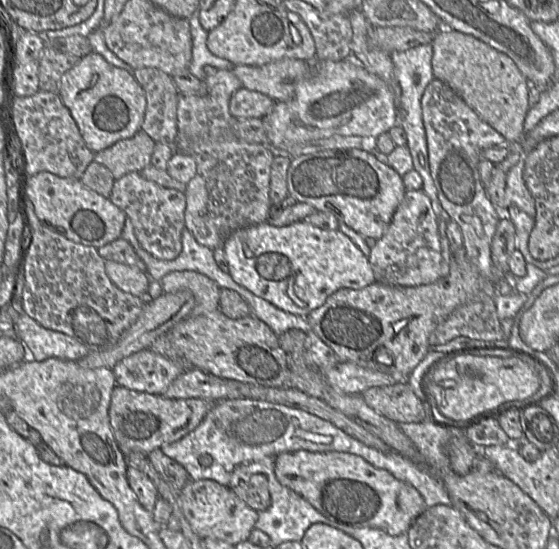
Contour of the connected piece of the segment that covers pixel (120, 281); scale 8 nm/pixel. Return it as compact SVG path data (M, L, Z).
M104 261L104 265L106 275L119 289L136 297L146 298L152 280L145 272L115 261Z

